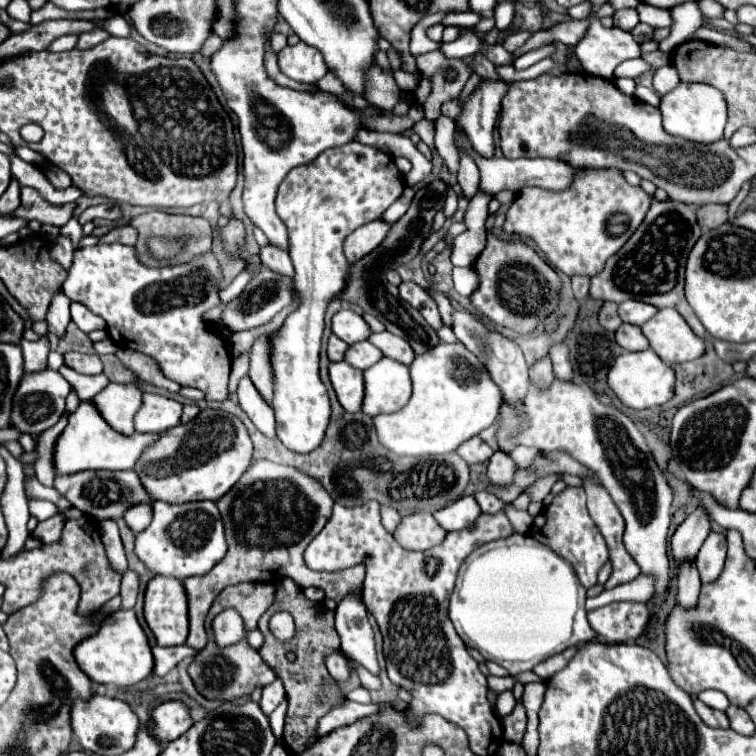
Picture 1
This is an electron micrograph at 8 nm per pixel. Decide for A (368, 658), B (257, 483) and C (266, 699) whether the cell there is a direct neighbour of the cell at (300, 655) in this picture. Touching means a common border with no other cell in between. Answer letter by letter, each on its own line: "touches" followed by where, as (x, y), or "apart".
A: touches (336, 630)
B: touches (290, 579)
C: touches (283, 684)

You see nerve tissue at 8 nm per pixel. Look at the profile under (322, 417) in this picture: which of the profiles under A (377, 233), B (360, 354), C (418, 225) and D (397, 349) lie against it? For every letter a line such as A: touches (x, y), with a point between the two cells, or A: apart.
A: touches (351, 233)
B: apart
C: touches (346, 275)
D: apart

